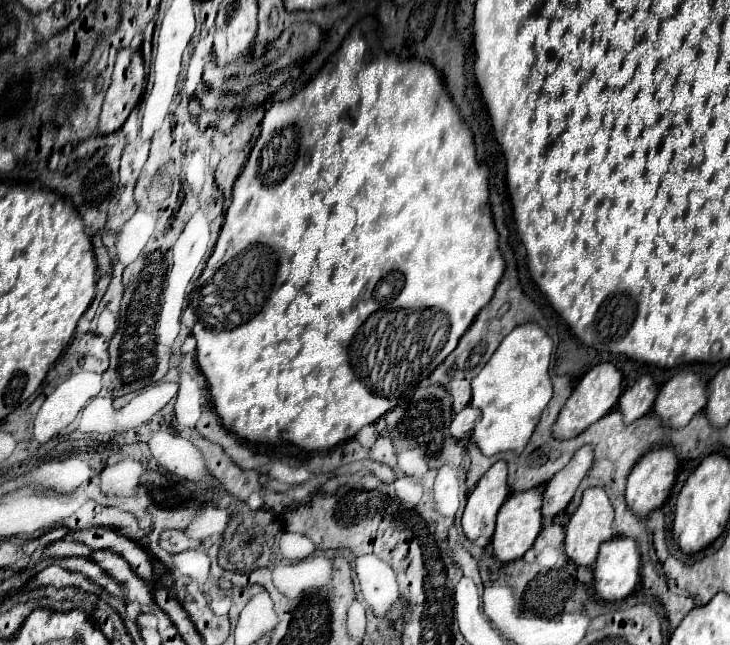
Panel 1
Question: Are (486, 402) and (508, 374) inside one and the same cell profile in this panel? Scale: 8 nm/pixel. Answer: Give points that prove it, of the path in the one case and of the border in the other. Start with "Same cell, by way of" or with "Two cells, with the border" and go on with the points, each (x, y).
Same cell, by way of (497, 387)

